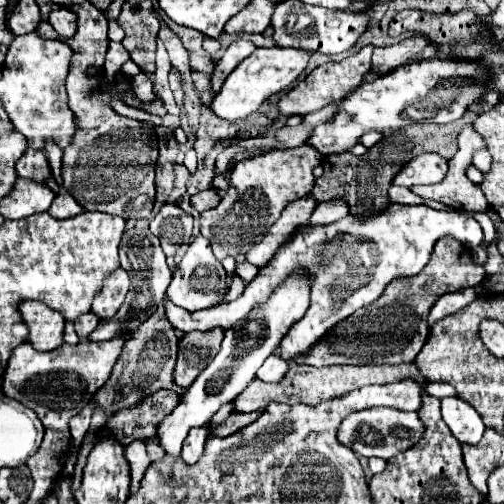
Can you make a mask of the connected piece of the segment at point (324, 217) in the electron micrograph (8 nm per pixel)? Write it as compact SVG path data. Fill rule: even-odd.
M333 199L333 201L325 201L319 203L313 217L309 219L309 223L313 225L321 225L321 223L331 223L331 221L339 221L349 213L349 205L347 201L341 199Z

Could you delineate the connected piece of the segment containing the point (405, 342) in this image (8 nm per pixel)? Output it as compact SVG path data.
M453 237L437 241L429 265L415 277L393 281L385 293L365 309L349 315L341 325L335 325L305 353L305 357L293 357L297 363L325 367L325 365L401 365L415 361L429 337L427 315L433 301L441 293L453 293L463 287L475 287L483 281L485 269L473 261L473 255L465 245Z

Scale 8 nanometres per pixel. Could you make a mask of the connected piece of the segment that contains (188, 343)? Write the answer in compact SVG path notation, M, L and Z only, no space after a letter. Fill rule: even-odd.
M223 329L213 331L191 331L179 341L179 355L177 355L177 367L175 367L175 383L183 389L187 389L213 361L217 355L217 349L223 339Z

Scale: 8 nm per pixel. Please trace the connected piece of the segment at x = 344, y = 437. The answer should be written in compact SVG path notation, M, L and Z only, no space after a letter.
M373 407L373 409L363 409L345 417L337 429L337 441L353 449L353 453L357 455L381 457L387 461L393 455L413 447L423 437L423 433L425 433L425 427L419 421L417 413L405 413L391 407Z

